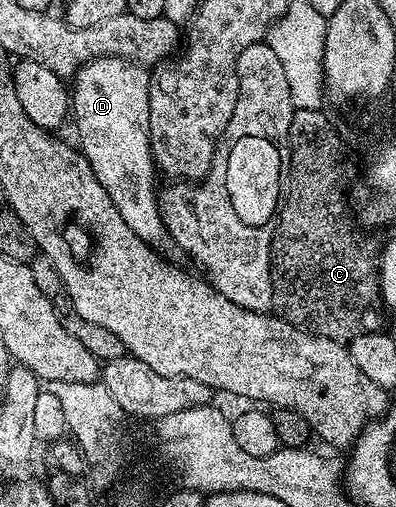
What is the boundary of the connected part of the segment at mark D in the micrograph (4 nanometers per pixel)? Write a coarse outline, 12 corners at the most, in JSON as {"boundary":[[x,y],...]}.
{"boundary":[[96,57],[71,81],[82,155],[139,239],[171,249],[153,193],[150,70]]}

